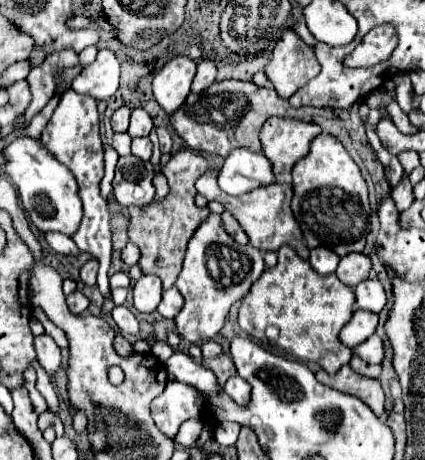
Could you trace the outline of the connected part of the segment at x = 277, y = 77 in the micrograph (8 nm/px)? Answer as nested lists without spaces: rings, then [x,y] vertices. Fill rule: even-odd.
[[[285,28],[277,40],[271,60],[265,66],[265,74],[275,86],[279,98],[289,100],[301,86],[315,78],[321,64],[315,58],[311,46],[307,46],[291,28]]]

